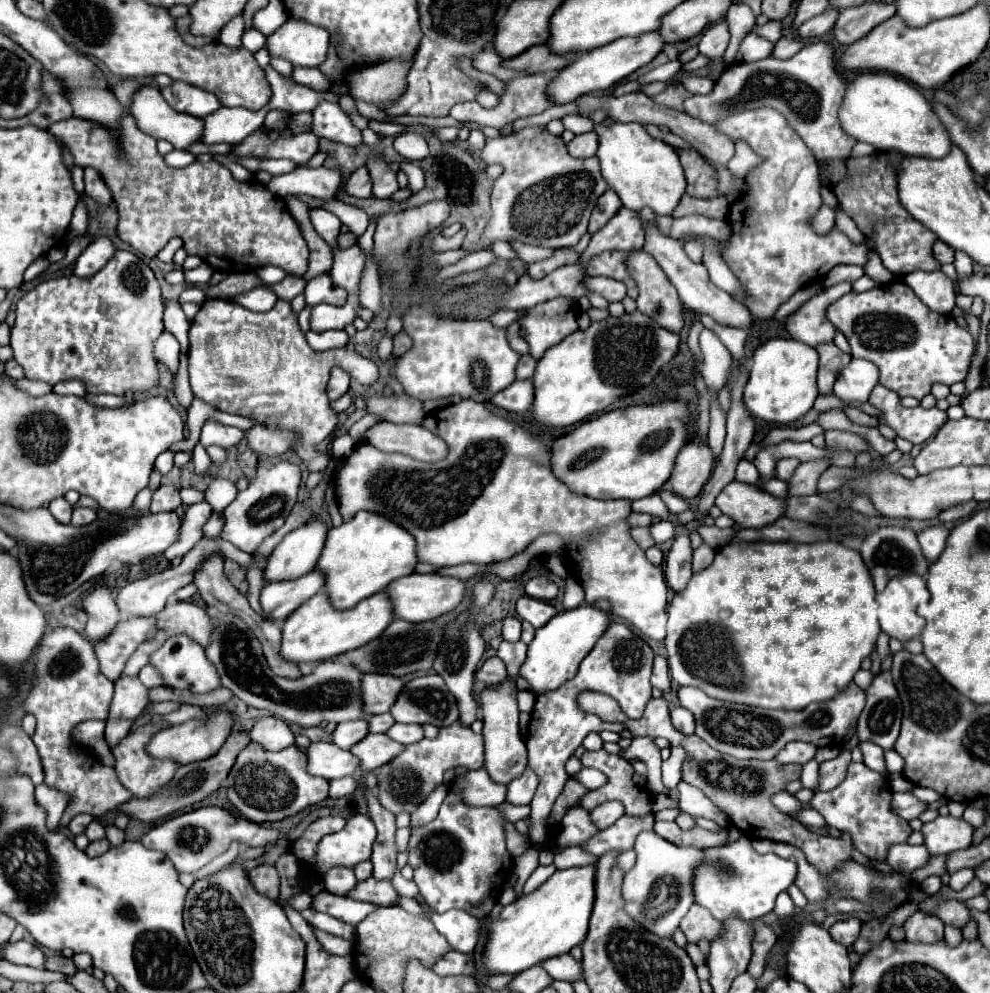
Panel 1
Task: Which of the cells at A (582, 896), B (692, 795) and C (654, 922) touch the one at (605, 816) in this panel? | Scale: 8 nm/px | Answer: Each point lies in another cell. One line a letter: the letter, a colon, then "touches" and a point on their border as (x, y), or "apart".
A: apart
B: apart
C: apart

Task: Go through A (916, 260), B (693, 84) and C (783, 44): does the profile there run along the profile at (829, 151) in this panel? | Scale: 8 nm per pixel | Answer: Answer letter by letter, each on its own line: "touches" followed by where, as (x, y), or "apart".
A: touches (834, 159)
B: touches (706, 93)
C: touches (790, 57)

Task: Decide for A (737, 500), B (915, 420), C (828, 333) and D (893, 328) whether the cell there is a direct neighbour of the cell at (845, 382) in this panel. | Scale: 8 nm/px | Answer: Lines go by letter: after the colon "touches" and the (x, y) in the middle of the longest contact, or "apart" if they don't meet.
A: apart
B: touches (871, 391)
C: apart
D: touches (872, 362)

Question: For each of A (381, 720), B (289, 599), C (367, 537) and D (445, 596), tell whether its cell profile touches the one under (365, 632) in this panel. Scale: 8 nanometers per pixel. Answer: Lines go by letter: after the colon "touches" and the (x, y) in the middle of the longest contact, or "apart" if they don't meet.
A: apart
B: touches (302, 603)
C: touches (350, 607)
D: touches (391, 602)

